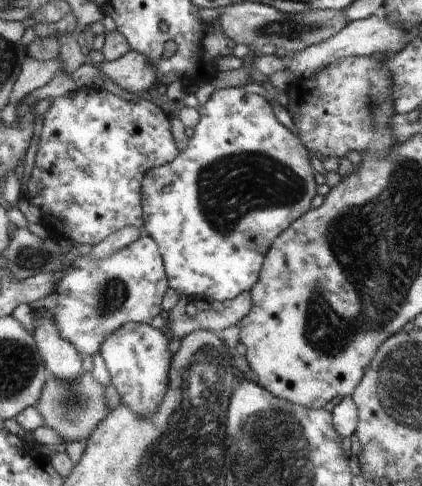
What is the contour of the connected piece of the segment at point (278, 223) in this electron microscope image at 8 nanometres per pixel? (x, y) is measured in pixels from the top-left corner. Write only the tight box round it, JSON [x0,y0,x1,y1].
[141,87,317,302]

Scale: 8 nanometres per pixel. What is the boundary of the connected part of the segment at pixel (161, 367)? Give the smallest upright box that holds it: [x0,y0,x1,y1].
[99,323,173,415]

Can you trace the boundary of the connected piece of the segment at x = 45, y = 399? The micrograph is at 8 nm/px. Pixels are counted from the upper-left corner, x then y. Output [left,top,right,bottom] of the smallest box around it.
[35,371,111,443]

